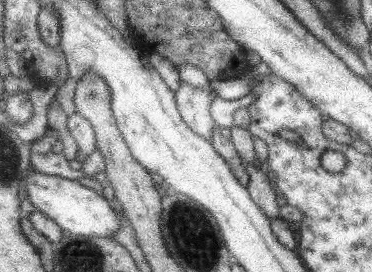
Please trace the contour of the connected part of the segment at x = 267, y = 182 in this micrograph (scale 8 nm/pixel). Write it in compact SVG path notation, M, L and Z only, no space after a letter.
M247 163L247 170L250 172L250 184L248 190L251 196L262 207L262 210L272 219L280 218L280 204L276 198L276 188L272 188L273 177L271 174L264 174L262 170L254 168L252 163Z

